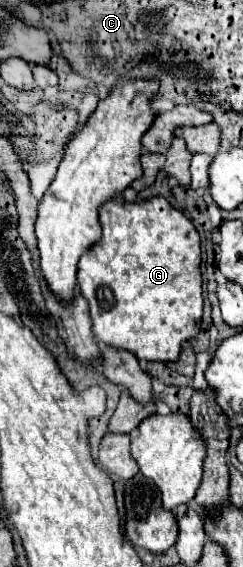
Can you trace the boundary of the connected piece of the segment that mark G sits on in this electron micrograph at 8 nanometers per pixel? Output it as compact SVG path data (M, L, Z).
M154 197L154 199L150 199L150 201L144 201L144 203L124 203L124 205L120 205L120 201L108 201L108 203L104 203L102 207L100 207L100 223L102 223L102 239L96 243L96 247L92 247L90 249L90 253L86 253L82 259L80 259L80 263L78 263L78 291L80 291L80 295L88 301L88 307L90 307L90 317L92 317L92 333L94 333L94 337L96 337L96 341L98 341L98 345L100 347L112 347L112 349L118 349L118 351L130 351L136 359L144 359L144 361L160 361L160 363L170 363L170 361L176 361L178 359L178 355L180 355L180 347L182 347L182 343L184 341L188 341L188 339L192 339L192 337L196 337L198 333L200 333L200 321L202 321L202 273L200 273L200 237L198 237L198 231L194 229L194 225L192 225L192 221L188 219L188 217L184 217L178 209L174 209L164 197Z

